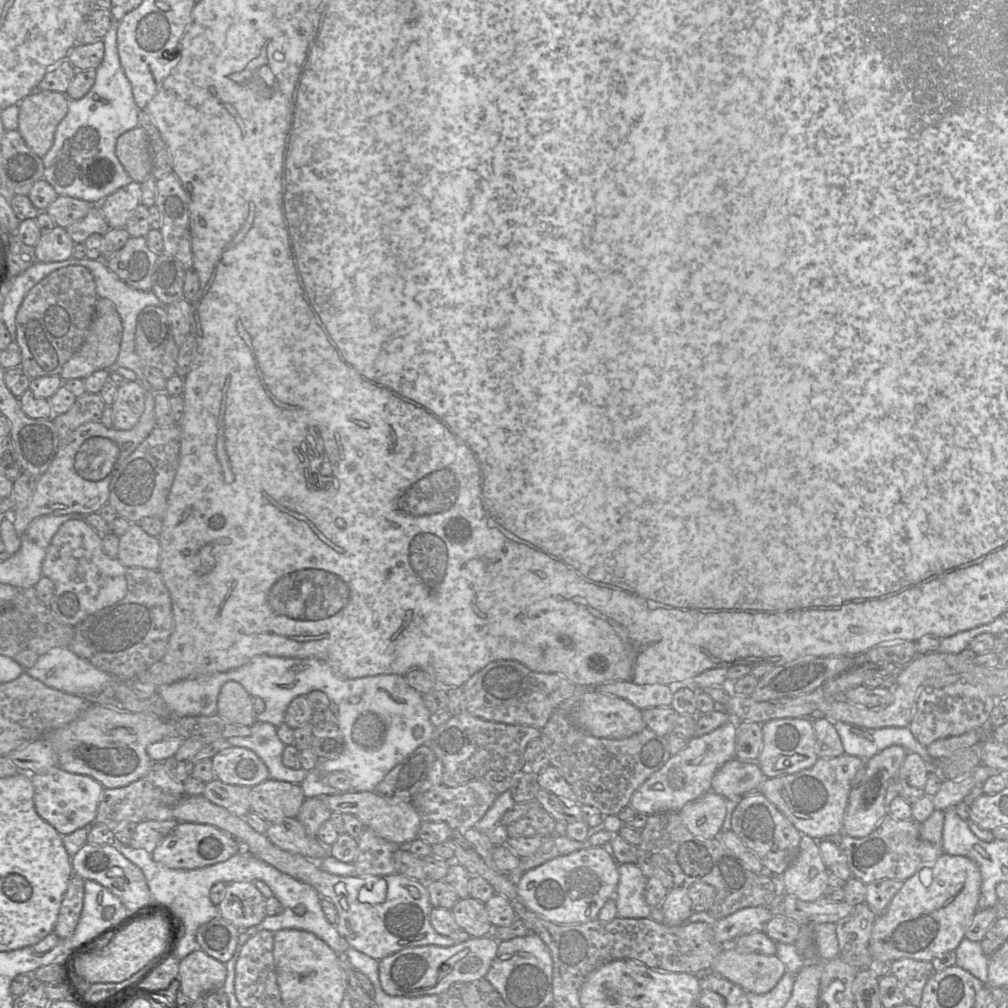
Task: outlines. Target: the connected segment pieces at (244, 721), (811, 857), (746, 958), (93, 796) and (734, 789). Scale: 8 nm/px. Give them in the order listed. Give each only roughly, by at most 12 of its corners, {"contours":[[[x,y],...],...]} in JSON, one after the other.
{"contours":[[[242,685],[221,686],[216,714],[231,724],[256,722],[253,697]],[[802,835],[782,874],[784,891],[802,901],[829,887],[819,842]],[[738,950],[716,956],[711,970],[754,994],[786,973],[776,955]],[[60,767],[31,774],[35,810],[61,836],[95,821],[103,786]],[[726,762],[711,790],[743,798],[768,778],[757,762]]]}

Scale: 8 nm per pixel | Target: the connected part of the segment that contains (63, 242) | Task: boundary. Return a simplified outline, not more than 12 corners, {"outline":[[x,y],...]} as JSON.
{"outline":[[56,225],[41,234],[36,257],[44,263],[72,257],[66,229]]}

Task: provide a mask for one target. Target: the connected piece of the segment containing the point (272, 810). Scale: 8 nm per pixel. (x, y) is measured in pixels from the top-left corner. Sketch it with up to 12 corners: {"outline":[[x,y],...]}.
{"outline":[[268,779],[251,788],[251,812],[269,824],[296,818],[299,785]]}

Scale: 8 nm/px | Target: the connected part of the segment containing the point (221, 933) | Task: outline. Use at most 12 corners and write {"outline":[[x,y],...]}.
{"outline":[[217,917],[196,931],[200,950],[225,964],[240,930]]}

